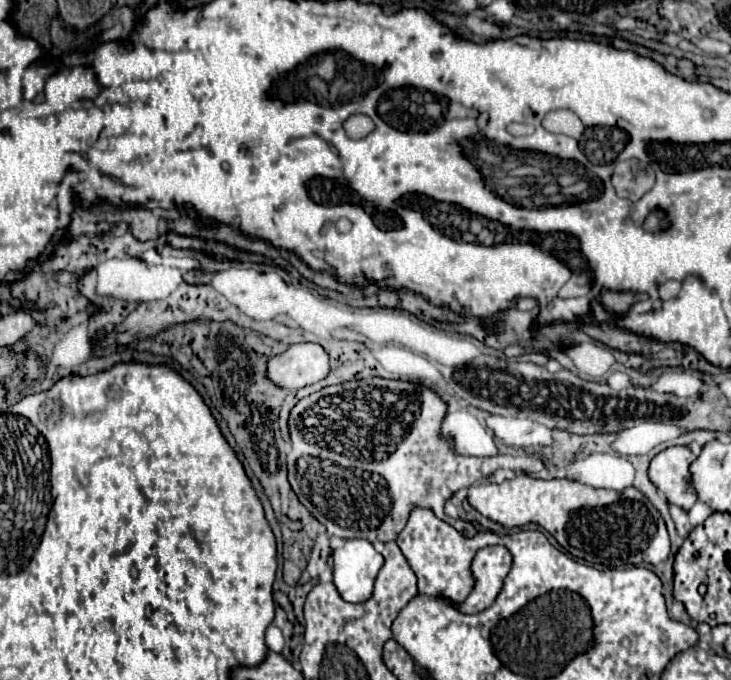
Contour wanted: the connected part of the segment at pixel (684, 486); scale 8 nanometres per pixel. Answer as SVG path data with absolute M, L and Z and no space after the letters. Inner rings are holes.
M682 445L668 447L652 457L648 467L650 481L666 495L666 499L682 509L690 509L696 503L694 487L690 487L690 463L696 455Z

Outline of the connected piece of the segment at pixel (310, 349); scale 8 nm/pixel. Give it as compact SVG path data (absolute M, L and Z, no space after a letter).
M318 343L290 345L288 351L270 359L268 379L288 391L322 381L330 373L330 357Z

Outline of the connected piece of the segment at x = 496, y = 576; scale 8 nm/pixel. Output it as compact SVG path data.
M500 545L480 549L470 568L476 585L462 603L456 603L456 609L462 613L480 613L490 607L502 587L502 579L510 571L510 563L512 555Z

